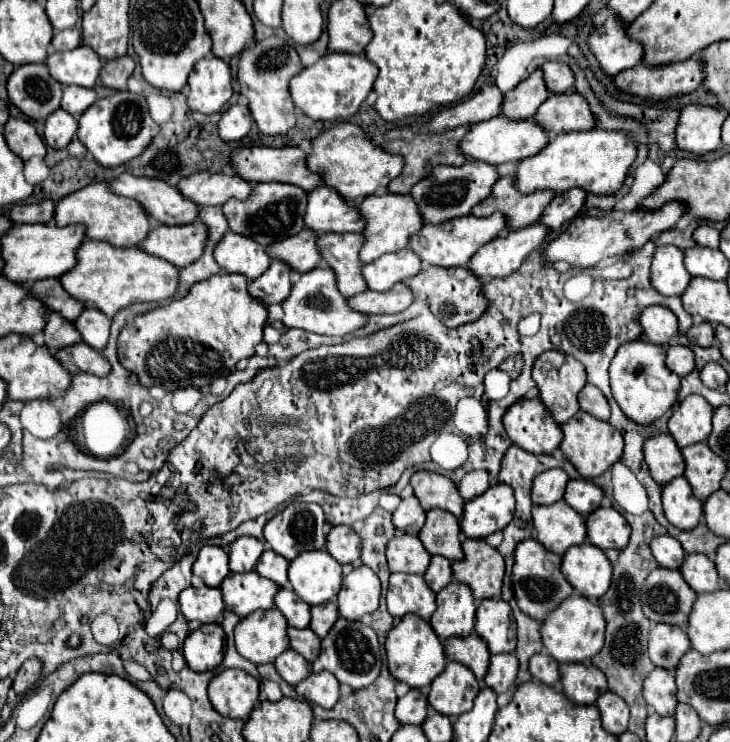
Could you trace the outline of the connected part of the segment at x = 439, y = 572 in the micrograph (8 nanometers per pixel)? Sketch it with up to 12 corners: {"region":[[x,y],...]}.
{"region":[[434,555],[424,579],[438,593],[452,581],[450,561]]}

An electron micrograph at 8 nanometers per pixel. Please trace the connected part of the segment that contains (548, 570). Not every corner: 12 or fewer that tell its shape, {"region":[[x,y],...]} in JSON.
{"region":[[536,539],[514,551],[518,607],[542,621],[572,593]]}

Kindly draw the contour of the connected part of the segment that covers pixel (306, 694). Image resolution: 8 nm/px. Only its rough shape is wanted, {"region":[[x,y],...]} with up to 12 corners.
{"region":[[328,671],[312,673],[296,685],[308,703],[332,709],[338,681]]}

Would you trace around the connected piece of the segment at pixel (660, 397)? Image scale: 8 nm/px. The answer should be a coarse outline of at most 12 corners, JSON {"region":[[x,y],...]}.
{"region":[[618,347],[610,387],[628,419],[650,425],[676,401],[666,347]]}

